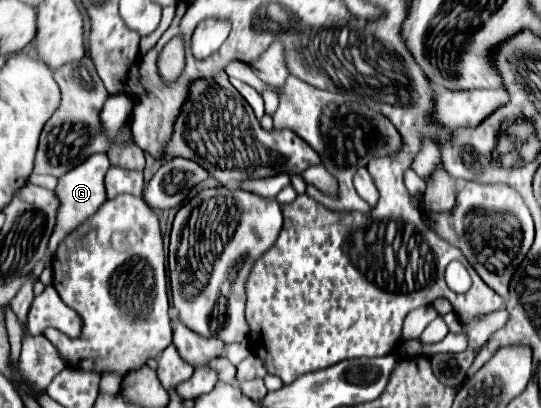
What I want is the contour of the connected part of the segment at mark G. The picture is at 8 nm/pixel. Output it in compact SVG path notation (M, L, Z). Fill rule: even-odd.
M93 154L89 156L89 160L81 162L77 168L73 168L73 172L65 174L59 178L59 184L55 188L57 192L57 198L61 202L61 208L59 208L59 214L57 214L57 226L55 226L55 232L49 240L49 252L53 254L59 246L59 242L73 230L77 228L87 216L91 216L93 212L97 212L101 208L101 204L107 200L107 192L105 192L105 174L109 170L111 162L109 162L109 156L107 154Z

